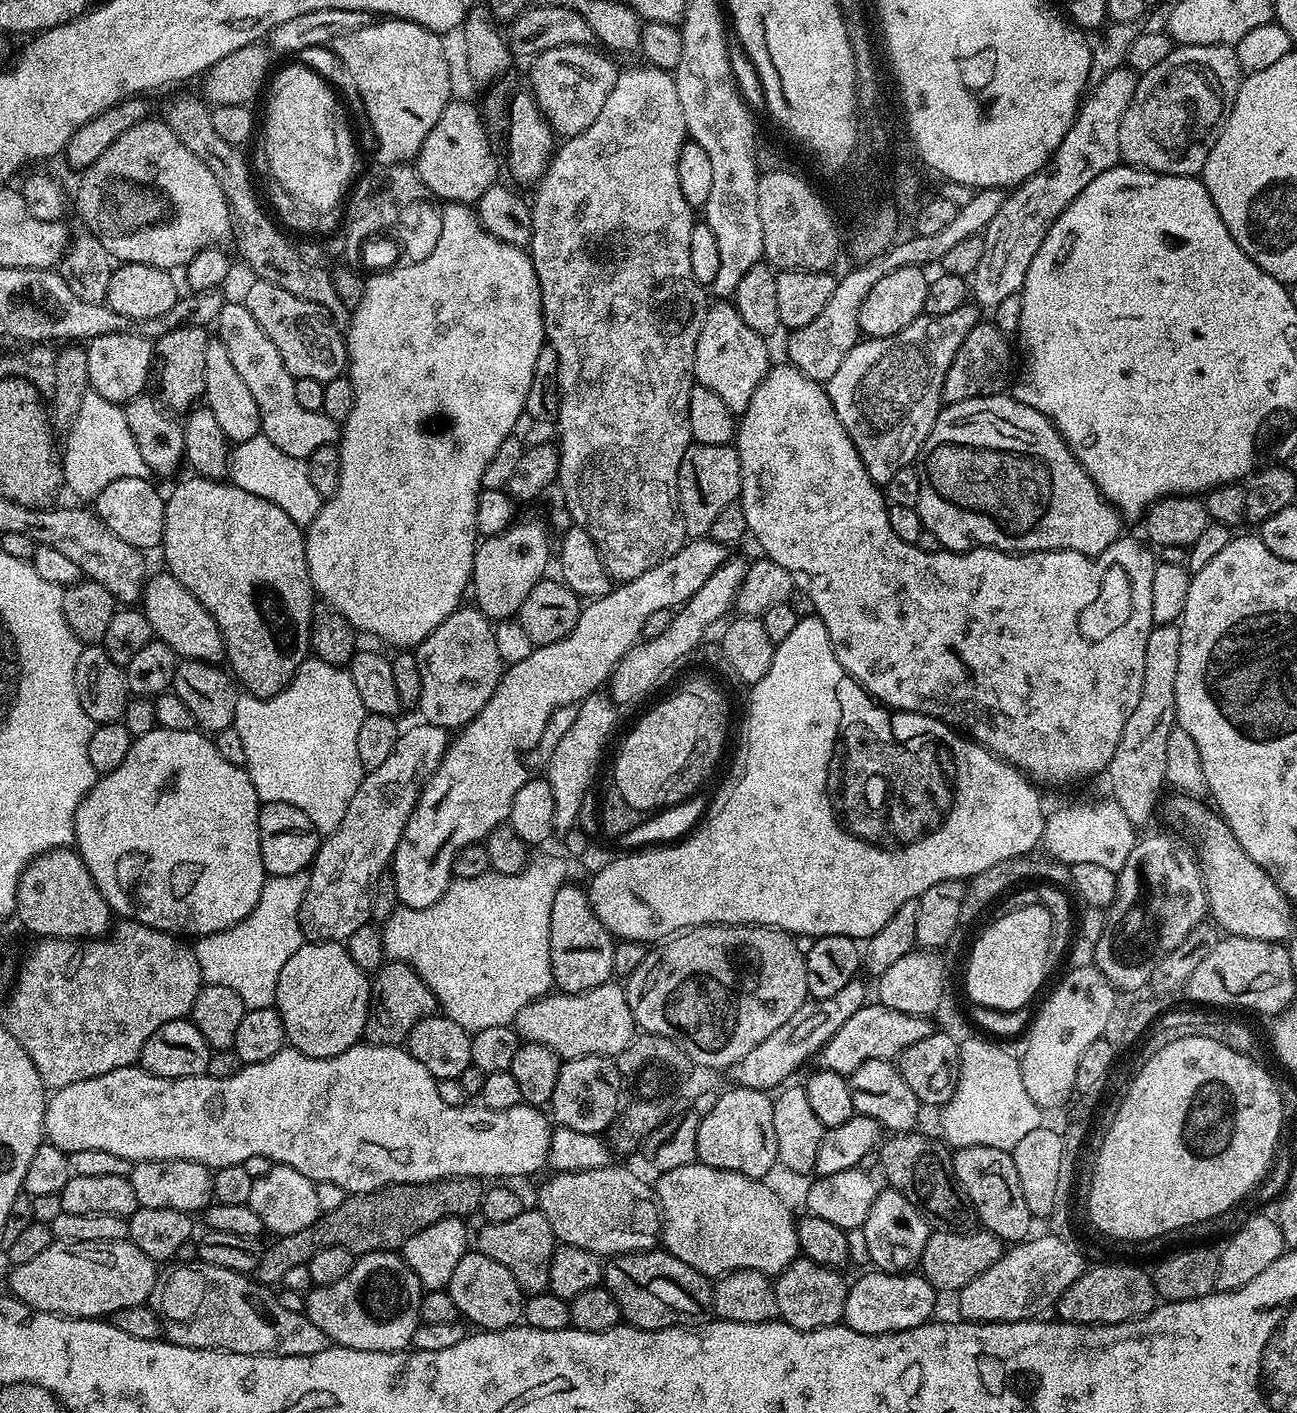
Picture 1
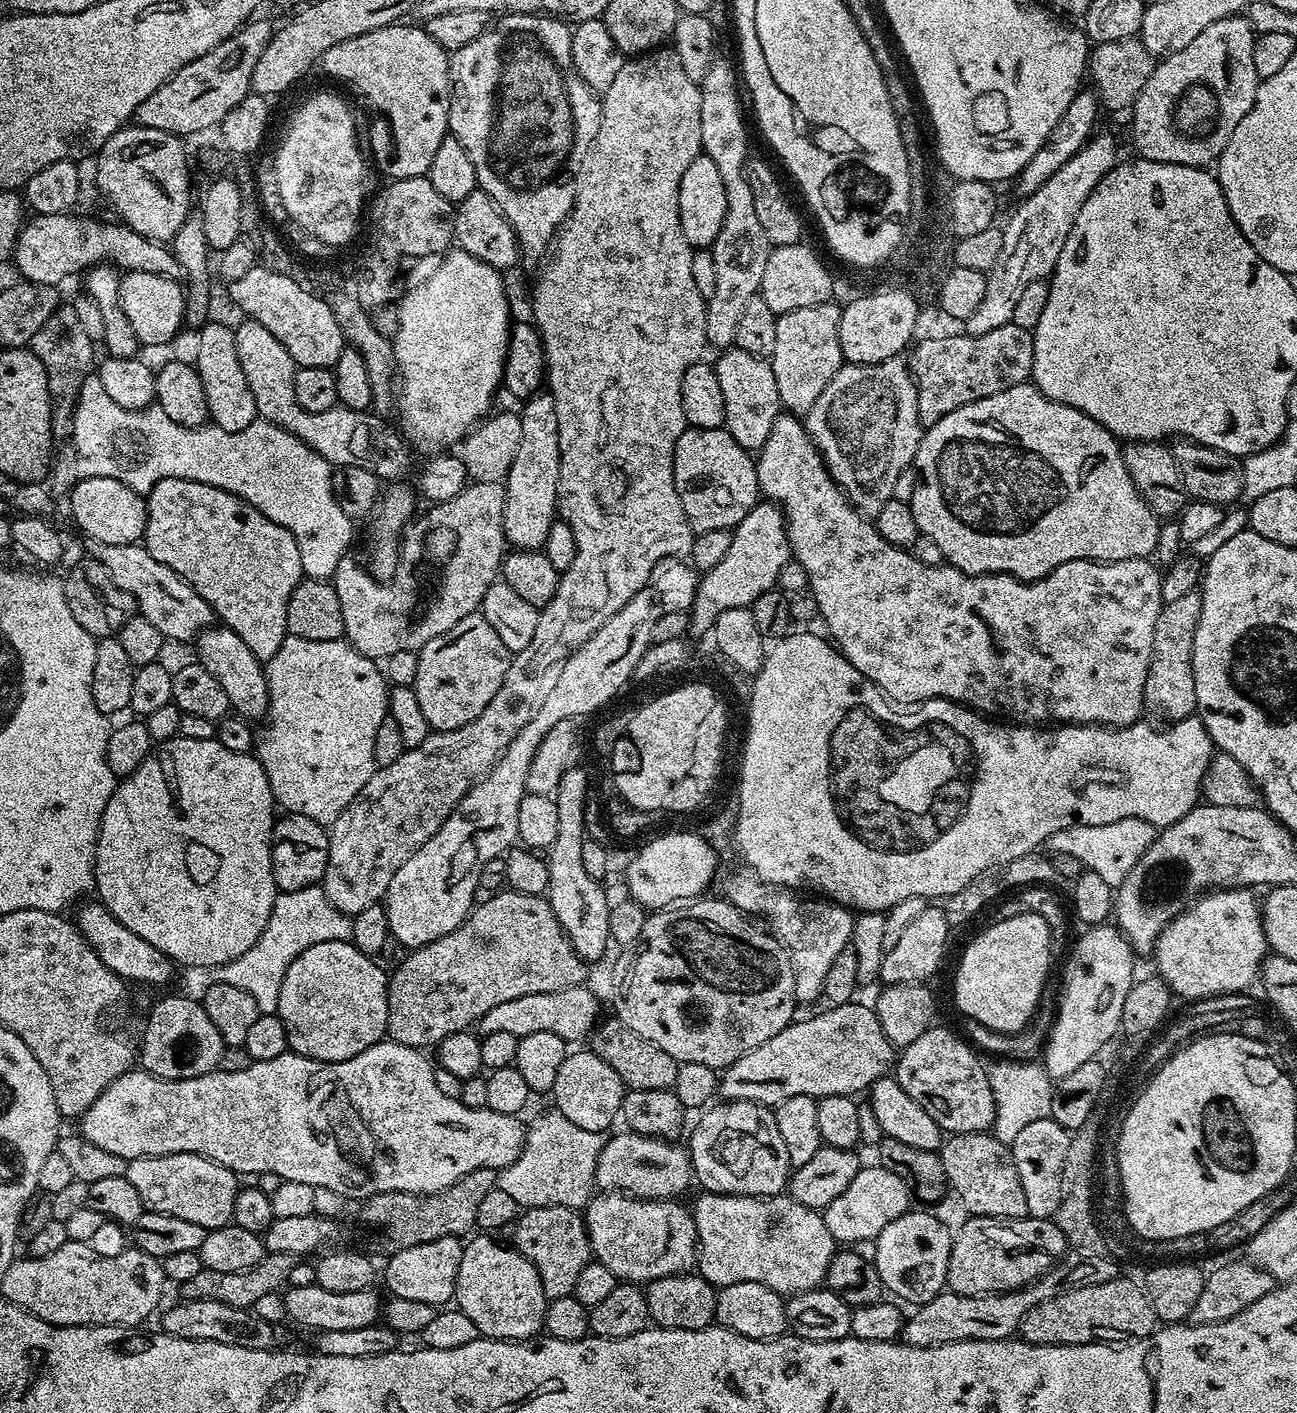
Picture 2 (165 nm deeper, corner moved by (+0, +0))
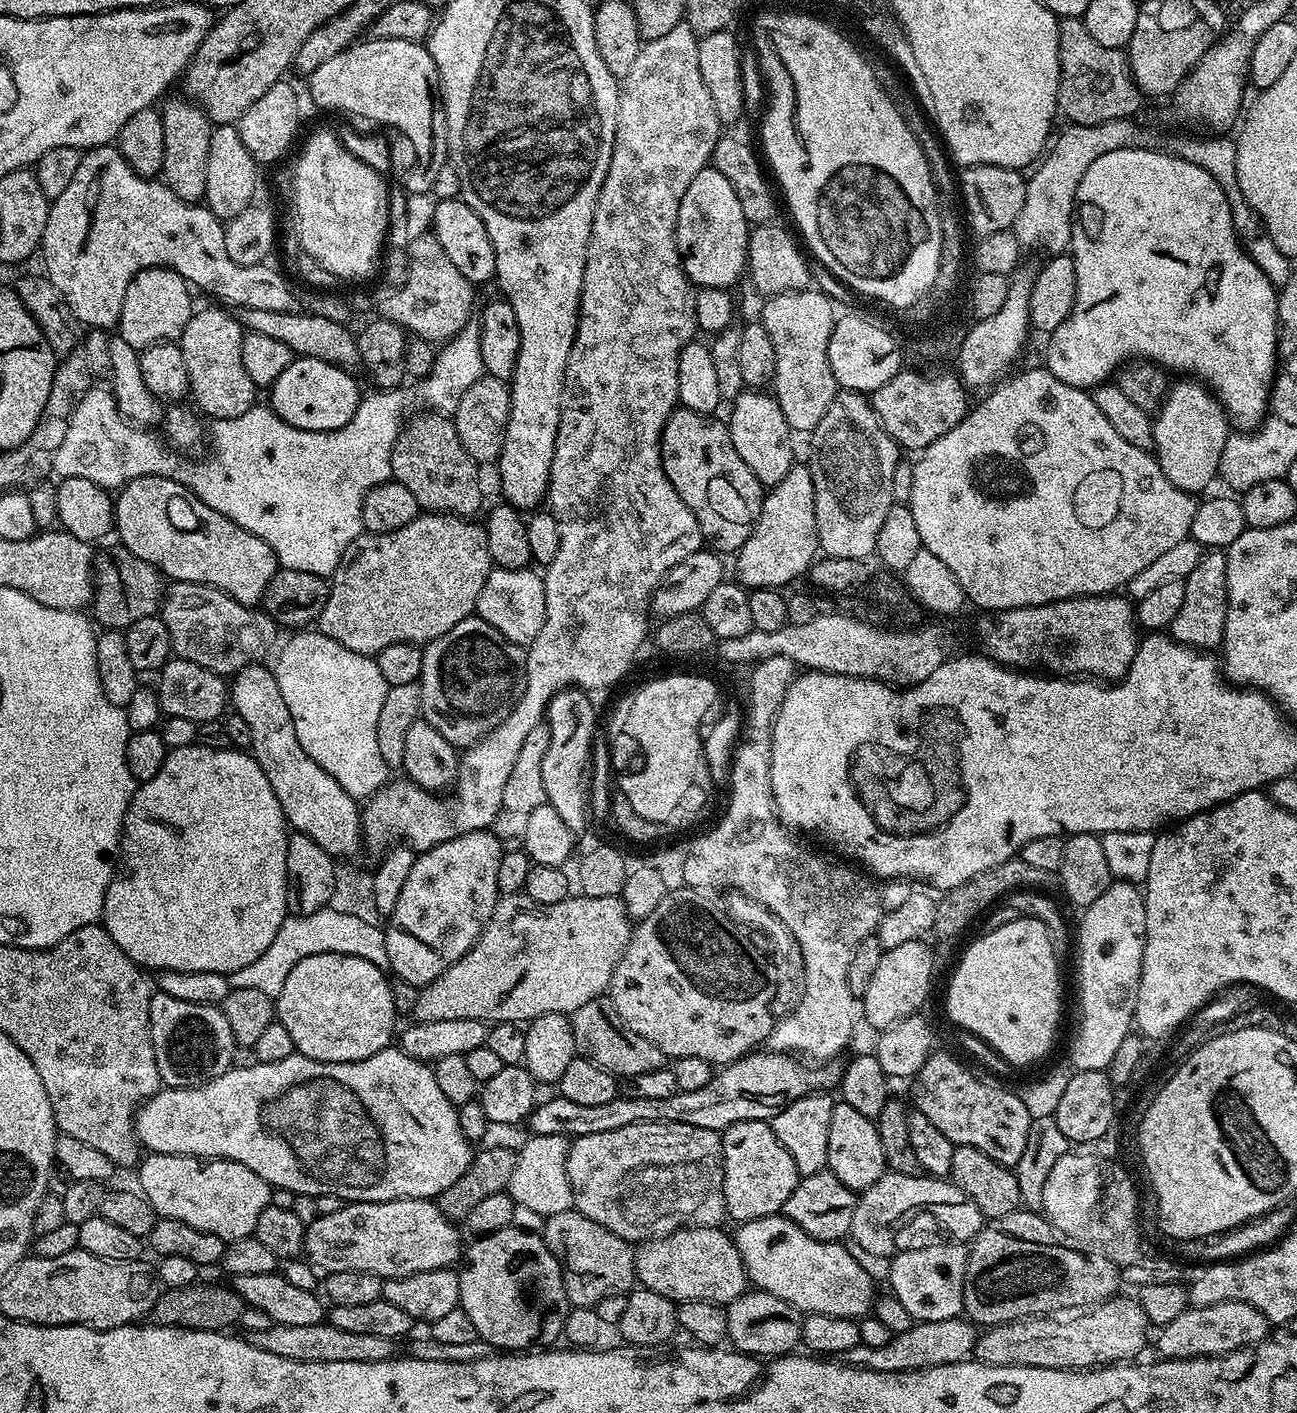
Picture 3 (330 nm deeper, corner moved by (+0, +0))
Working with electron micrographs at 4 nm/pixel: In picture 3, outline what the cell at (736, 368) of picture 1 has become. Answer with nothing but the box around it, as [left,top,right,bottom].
[726,390,794,486]

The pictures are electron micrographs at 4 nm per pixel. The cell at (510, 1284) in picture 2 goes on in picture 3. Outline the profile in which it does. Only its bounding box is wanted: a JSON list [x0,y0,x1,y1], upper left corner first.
[459,1226,570,1350]

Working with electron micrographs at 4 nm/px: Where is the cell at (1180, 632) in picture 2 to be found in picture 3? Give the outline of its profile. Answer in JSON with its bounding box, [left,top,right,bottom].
[1170,550,1228,650]

